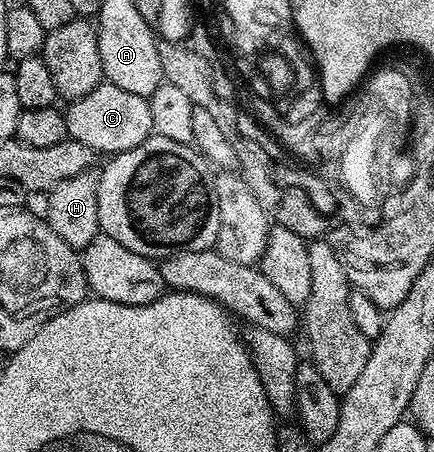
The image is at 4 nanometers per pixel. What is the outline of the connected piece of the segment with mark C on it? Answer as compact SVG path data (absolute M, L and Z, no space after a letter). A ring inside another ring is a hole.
M103 82L83 98L72 101L64 109L67 134L70 140L83 142L95 154L126 152L147 137L154 135L151 106L146 97L119 90L119 86Z

